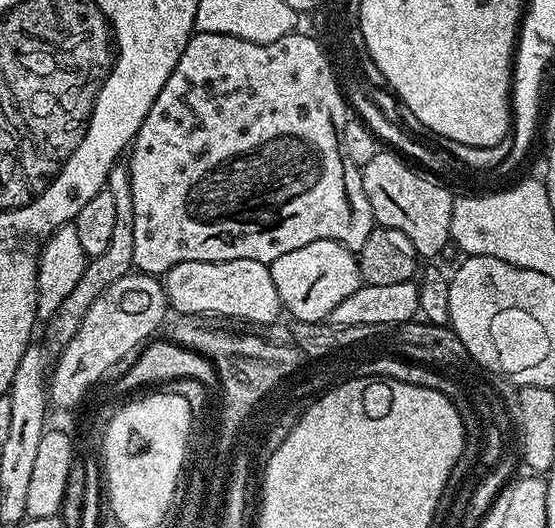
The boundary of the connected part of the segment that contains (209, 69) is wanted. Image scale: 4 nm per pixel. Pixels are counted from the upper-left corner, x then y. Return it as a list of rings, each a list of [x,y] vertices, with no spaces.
[[[297,30],[278,38],[278,42],[265,44],[246,42],[230,34],[196,32],[186,42],[186,50],[182,50],[178,66],[174,66],[170,78],[166,78],[162,94],[154,98],[154,106],[150,106],[150,114],[146,114],[126,160],[130,194],[134,198],[134,268],[137,273],[159,277],[182,262],[253,260],[270,266],[282,258],[282,254],[290,254],[290,250],[298,250],[301,246],[310,246],[310,242],[333,240],[358,250],[362,242],[370,238],[374,221],[366,190],[362,186],[361,169],[344,159],[344,151],[340,149],[338,122],[345,119],[346,99],[333,69],[333,61],[316,36],[305,32]]]

